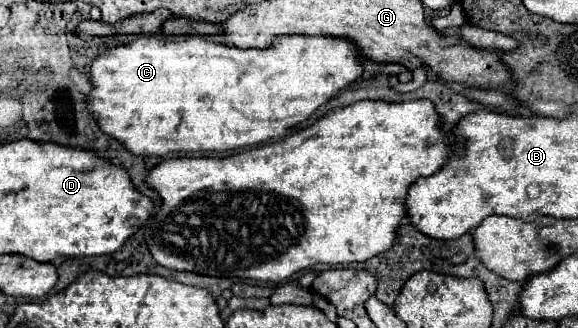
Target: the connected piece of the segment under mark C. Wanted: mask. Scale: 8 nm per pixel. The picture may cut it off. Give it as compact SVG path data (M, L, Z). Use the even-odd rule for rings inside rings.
M190 36L190 38L136 38L130 44L116 46L104 54L100 54L92 66L90 66L90 82L92 90L86 100L86 110L96 118L98 126L102 132L110 134L116 138L128 152L132 154L144 154L144 156L166 156L170 152L220 152L220 150L230 150L230 148L242 148L242 146L254 146L260 142L266 142L270 138L282 138L288 134L292 126L298 122L304 122L310 118L310 114L332 100L344 86L352 84L356 78L362 76L362 56L356 52L354 44L342 38L324 38L324 36L290 36L290 38L276 38L276 42L270 48L234 48L226 46L222 42L212 42L200 36Z

